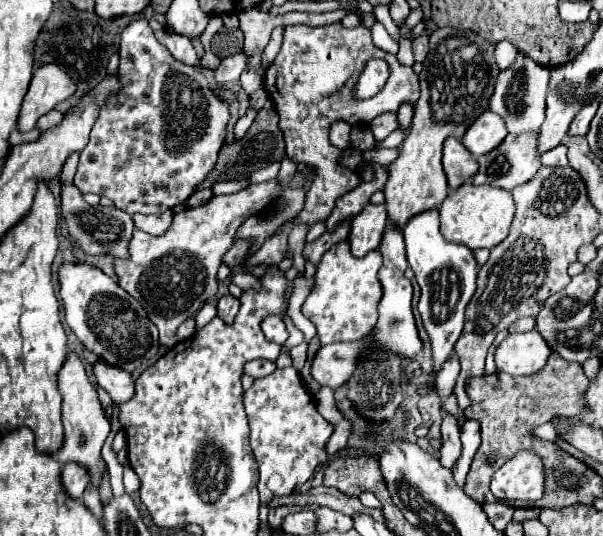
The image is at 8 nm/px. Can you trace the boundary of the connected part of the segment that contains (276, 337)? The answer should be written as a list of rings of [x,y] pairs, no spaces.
[[[267,316],[267,318],[263,320],[261,328],[263,328],[267,340],[271,340],[271,342],[275,342],[275,344],[283,344],[283,342],[289,338],[287,328],[285,328],[281,316]]]

